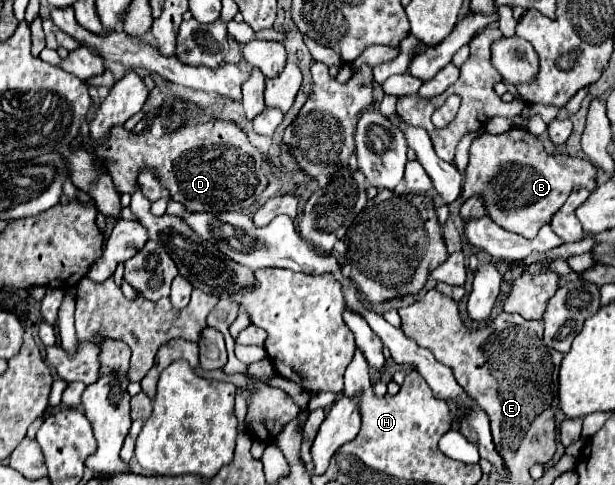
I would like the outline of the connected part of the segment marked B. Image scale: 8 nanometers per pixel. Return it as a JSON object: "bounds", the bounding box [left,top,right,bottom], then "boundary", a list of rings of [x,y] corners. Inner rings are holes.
{"bounds":[461,126,595,238],"boundary":[[[513,126],[503,134],[483,130],[469,148],[469,166],[461,190],[461,200],[481,196],[491,220],[505,230],[535,238],[543,224],[549,224],[571,190],[583,186],[595,190],[595,168],[587,160],[565,154],[547,154],[543,142],[521,126]]]}

